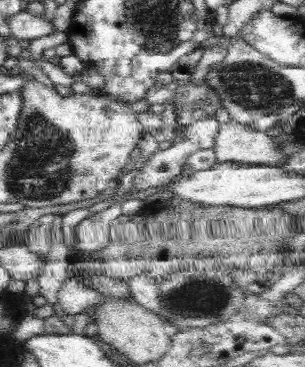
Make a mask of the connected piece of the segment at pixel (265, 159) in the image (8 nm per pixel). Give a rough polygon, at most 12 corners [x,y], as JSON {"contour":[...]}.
{"contour":[[233,121],[220,123],[216,163],[278,166],[275,138]]}

